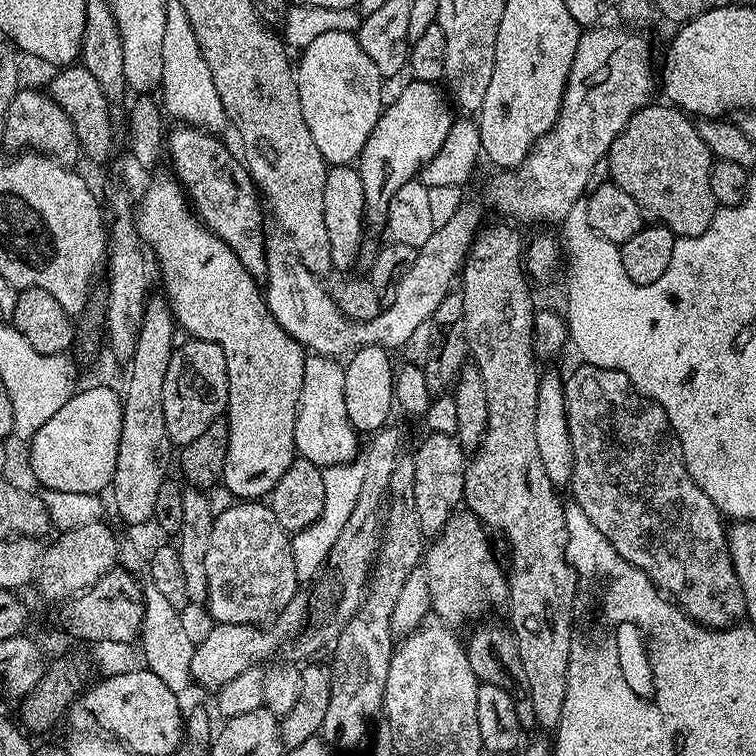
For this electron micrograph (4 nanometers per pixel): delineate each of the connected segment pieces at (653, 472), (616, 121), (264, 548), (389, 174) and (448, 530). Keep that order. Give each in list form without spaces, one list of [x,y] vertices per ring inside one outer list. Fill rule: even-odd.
[[[584,362],[581,365],[581,368],[574,369],[563,381],[566,422],[569,428],[570,446],[573,447],[571,499],[578,506],[582,506],[586,518],[590,518],[590,522],[594,522],[594,526],[598,526],[598,530],[602,530],[602,534],[606,534],[610,546],[614,546],[614,550],[618,550],[618,554],[622,554],[622,558],[626,558],[626,562],[630,562],[635,568],[645,572],[661,593],[665,597],[671,598],[676,607],[682,609],[691,620],[703,624],[705,628],[737,627],[746,616],[746,598],[742,594],[742,586],[732,568],[732,559],[728,553],[726,524],[723,524],[725,521],[722,519],[720,509],[714,506],[714,502],[710,502],[710,498],[706,498],[706,494],[702,494],[702,490],[694,482],[694,478],[690,478],[684,465],[680,443],[676,441],[676,435],[673,434],[670,422],[666,418],[666,410],[662,410],[662,406],[658,406],[658,402],[654,402],[649,396],[643,396],[634,387],[632,381],[627,380],[620,373],[620,369],[594,366],[590,362]]]
[[[599,26],[589,27],[587,30],[581,31],[580,40],[576,44],[576,53],[572,59],[572,65],[570,66],[570,74],[568,75],[568,81],[564,87],[564,97],[560,103],[560,114],[555,124],[552,125],[547,134],[540,137],[539,140],[533,144],[532,149],[529,150],[527,158],[524,159],[524,163],[519,165],[515,170],[500,170],[495,174],[496,177],[488,184],[488,200],[501,212],[504,217],[509,221],[520,224],[556,224],[567,221],[568,217],[573,215],[574,209],[572,208],[576,204],[576,199],[585,195],[586,189],[589,187],[588,179],[592,176],[592,171],[596,168],[596,163],[603,161],[608,154],[609,146],[614,142],[614,138],[618,138],[618,134],[624,129],[630,122],[630,118],[643,108],[645,104],[649,103],[653,99],[652,96],[652,84],[654,88],[654,68],[652,72],[652,52],[648,49],[648,44],[640,36],[631,36],[628,32],[619,32],[619,27],[616,26]]]
[[[241,501],[236,502],[224,512],[215,515],[212,522],[210,534],[210,548],[206,553],[206,580],[207,580],[207,605],[206,610],[214,618],[213,621],[219,624],[264,624],[271,621],[277,613],[285,608],[298,594],[300,581],[297,578],[297,570],[294,567],[294,556],[291,544],[291,537],[284,531],[284,528],[278,525],[278,520],[269,505],[261,501]]]
[[[421,80],[407,83],[394,102],[381,111],[366,146],[360,152],[358,167],[363,186],[364,215],[370,226],[381,227],[387,223],[394,191],[415,179],[424,163],[441,149],[454,119],[451,101],[441,87]]]
[[[457,510],[446,522],[439,536],[427,545],[422,557],[422,570],[428,579],[428,602],[435,619],[443,620],[449,626],[457,626],[456,624],[464,624],[467,620],[490,611],[495,604],[503,605],[507,601],[508,578],[501,561],[500,564],[496,561],[496,556],[492,553],[492,544],[488,539],[489,533],[473,512]]]

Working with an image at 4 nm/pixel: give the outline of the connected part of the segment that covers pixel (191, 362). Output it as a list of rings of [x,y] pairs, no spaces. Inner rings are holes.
[[[185,339],[185,344],[173,347],[170,364],[166,366],[166,380],[162,382],[162,414],[166,434],[173,445],[194,442],[206,431],[210,422],[221,419],[228,406],[228,371],[222,346],[209,340]]]

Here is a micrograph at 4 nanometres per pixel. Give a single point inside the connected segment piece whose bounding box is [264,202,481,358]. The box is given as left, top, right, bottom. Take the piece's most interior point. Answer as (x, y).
(297, 302)

